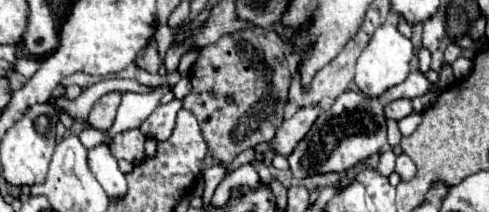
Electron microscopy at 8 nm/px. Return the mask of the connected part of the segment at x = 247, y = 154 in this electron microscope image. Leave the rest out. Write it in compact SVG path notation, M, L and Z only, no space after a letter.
M249 148L242 152L233 163L227 165L228 173L235 171L243 164L251 163L255 159L255 149Z

